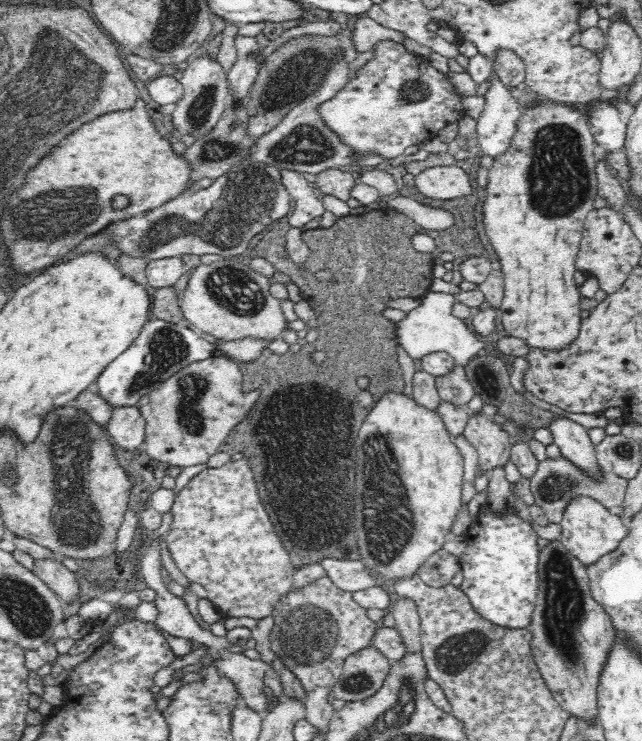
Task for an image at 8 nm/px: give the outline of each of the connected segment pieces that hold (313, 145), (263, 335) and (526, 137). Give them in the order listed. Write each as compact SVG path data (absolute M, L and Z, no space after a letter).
M338 58L336 64L325 74L324 82L318 86L314 94L310 94L302 104L296 105L286 113L286 116L271 131L257 137L253 147L250 147L250 160L277 167L279 170L292 170L298 173L318 174L330 168L356 169L363 171L377 168L385 160L380 155L363 155L358 157L354 151L340 140L340 137L325 125L317 106L328 102L336 96L346 82L349 82L349 62Z
M242 256L223 257L191 272L179 306L192 328L214 338L228 342L242 338L276 339L285 328L286 320L280 301L270 293L271 283L271 278L252 270Z
M539 97L536 104L521 112L508 152L494 158L485 187L484 228L505 278L504 298L498 309L508 336L525 340L531 347L547 351L566 348L578 335L581 325L578 285L574 281L584 221L594 209L598 181L594 156L595 138L588 129L583 108Z

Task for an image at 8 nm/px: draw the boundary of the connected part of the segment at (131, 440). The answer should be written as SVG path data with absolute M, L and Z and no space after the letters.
M121 406L113 410L106 431L114 438L115 445L126 452L142 446L146 421L141 410L134 406Z

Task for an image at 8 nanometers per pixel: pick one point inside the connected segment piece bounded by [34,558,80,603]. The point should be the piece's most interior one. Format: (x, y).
(56, 575)

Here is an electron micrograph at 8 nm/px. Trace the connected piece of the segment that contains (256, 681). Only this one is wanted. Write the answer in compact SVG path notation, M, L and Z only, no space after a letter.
M225 653L213 662L213 667L220 676L234 683L244 706L262 716L270 712L271 698L264 693L264 677L274 675L271 665L260 659L250 659L242 653Z

